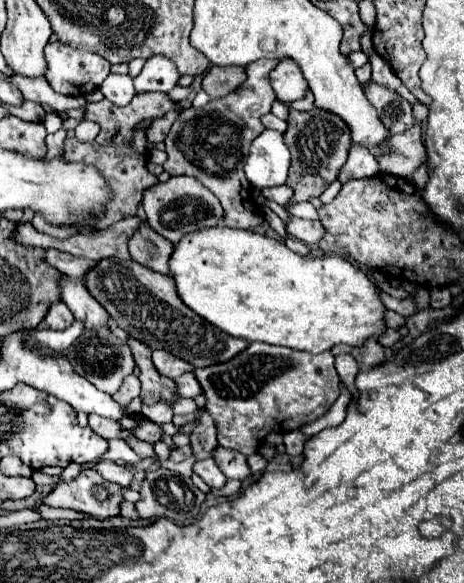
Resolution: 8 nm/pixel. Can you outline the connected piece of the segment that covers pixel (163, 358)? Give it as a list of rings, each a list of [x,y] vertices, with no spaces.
[[[157,349],[152,353],[152,361],[159,373],[171,379],[177,379],[179,375],[193,371],[193,367],[189,363],[185,363],[183,359],[173,357],[173,354],[165,351],[165,349]]]

